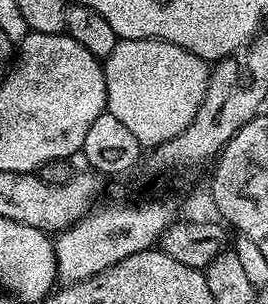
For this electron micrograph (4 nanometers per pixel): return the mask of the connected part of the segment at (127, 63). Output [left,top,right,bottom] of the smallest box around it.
[103,39,208,149]

